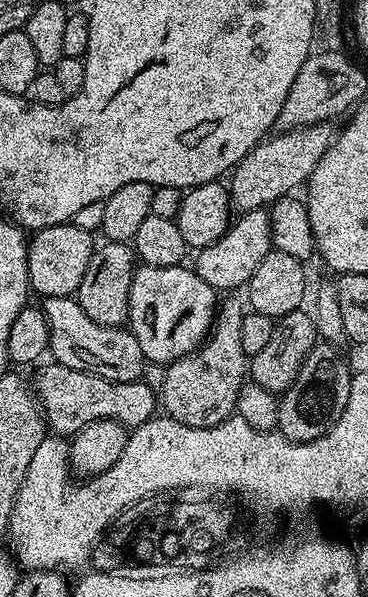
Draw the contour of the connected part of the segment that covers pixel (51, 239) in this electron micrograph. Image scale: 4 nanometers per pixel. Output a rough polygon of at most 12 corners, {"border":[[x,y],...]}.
{"border":[[71,223],[35,230],[28,284],[41,298],[75,295],[93,234]]}

